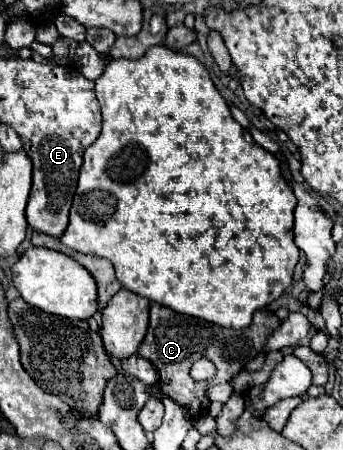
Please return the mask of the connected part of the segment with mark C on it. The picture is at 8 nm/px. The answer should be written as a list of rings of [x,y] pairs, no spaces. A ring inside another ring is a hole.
[[[153,302],[151,304],[151,322],[149,322],[149,328],[147,328],[139,354],[149,358],[153,362],[153,366],[157,368],[159,388],[161,388],[163,396],[179,402],[185,408],[189,420],[195,422],[209,414],[211,400],[207,396],[207,388],[221,384],[221,382],[229,382],[233,376],[237,376],[247,366],[249,360],[253,360],[257,354],[263,354],[267,338],[271,336],[271,332],[277,326],[279,326],[279,318],[267,308],[257,310],[253,314],[251,326],[247,326],[243,330],[229,330],[229,328],[223,328],[223,326],[217,326],[217,324],[211,324],[205,320],[177,314],[171,308]],[[199,358],[209,358],[217,366],[217,374],[213,380],[209,380],[209,382],[191,380],[189,368]]]

